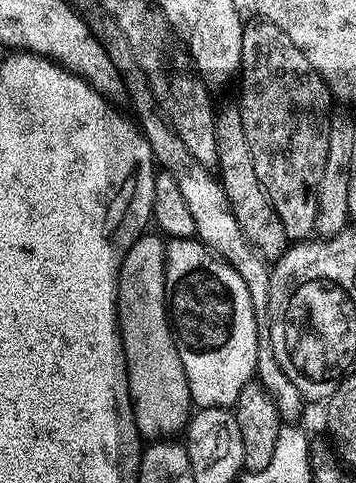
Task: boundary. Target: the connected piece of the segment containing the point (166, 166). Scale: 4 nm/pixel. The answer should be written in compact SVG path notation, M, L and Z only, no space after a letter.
M143 71L130 80L124 94L125 97L130 97L130 102L134 105L135 115L133 114L133 117L136 119L138 129L141 130L142 135L146 137L152 148L155 163L165 173L176 176L176 184L180 187L185 202L188 203L193 222L196 223L198 241L203 242L209 250L213 250L218 257L224 259L233 270L240 272L240 280L244 280L244 284L252 296L252 308L258 325L258 339L256 340L257 381L261 382L273 395L274 402L277 404L278 415L282 417L283 423L297 423L298 417L302 414L304 399L300 388L296 388L296 384L292 384L292 380L288 380L284 368L280 368L280 360L276 360L276 352L272 352L272 339L269 335L271 263L254 249L254 245L248 240L248 236L244 236L244 232L228 204L228 196L224 192L222 183L218 180L217 173L207 163L196 160L196 156L192 156L192 152L188 152L184 140L180 140L180 136L176 136L176 132L166 120L166 115L158 109L158 102L154 98L150 81L146 79Z

